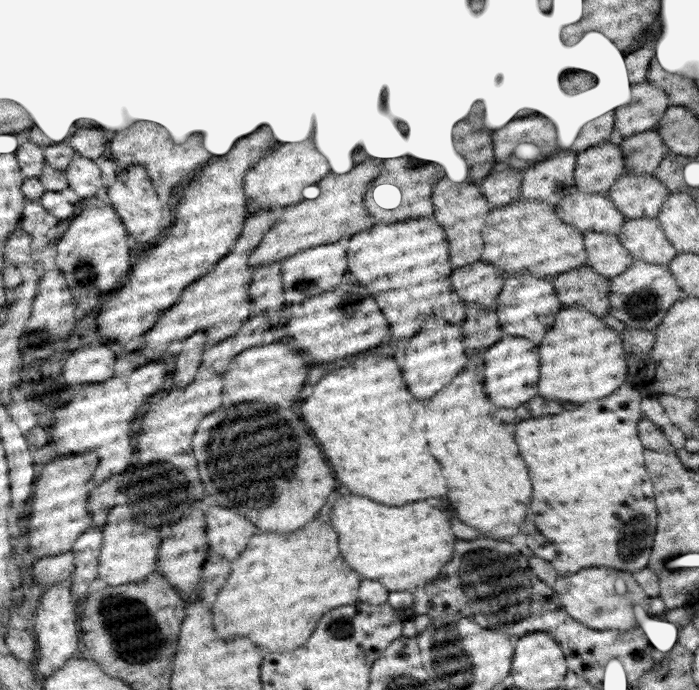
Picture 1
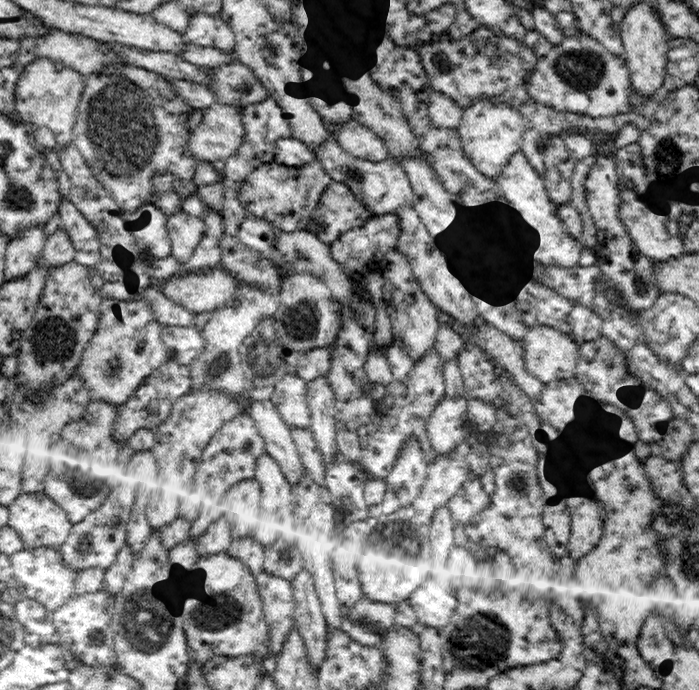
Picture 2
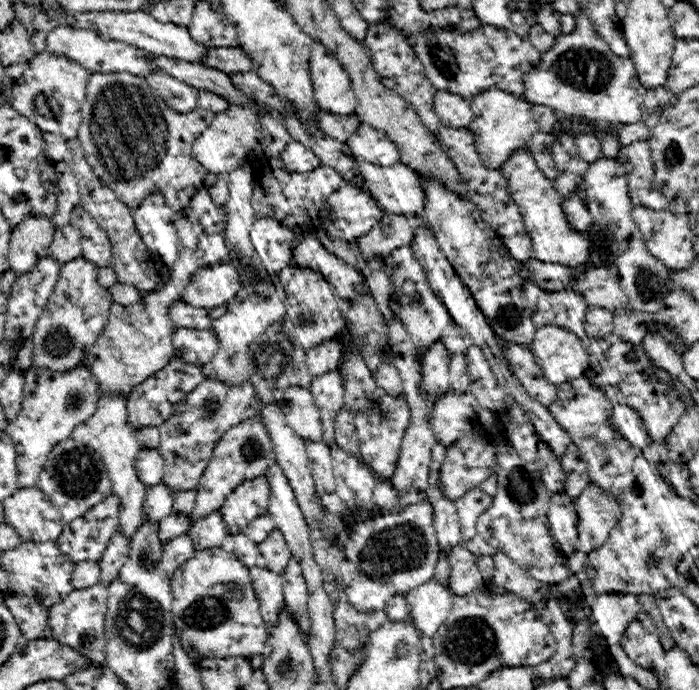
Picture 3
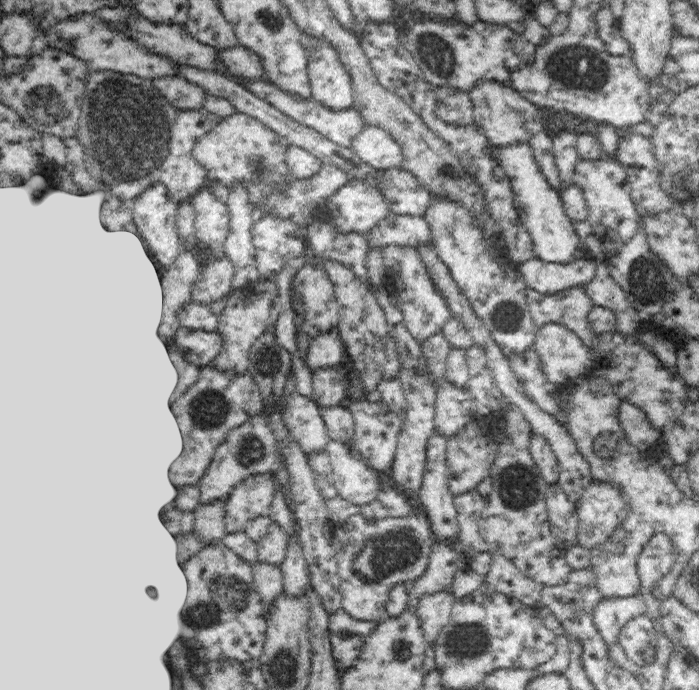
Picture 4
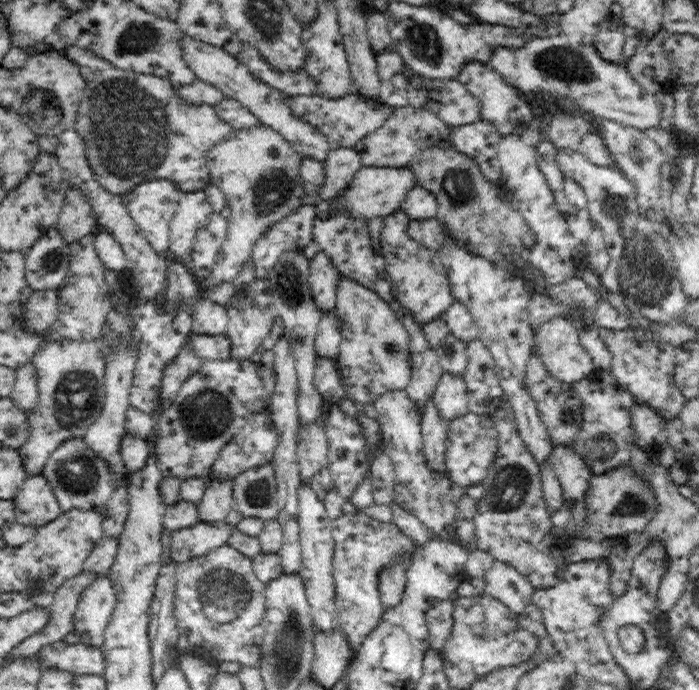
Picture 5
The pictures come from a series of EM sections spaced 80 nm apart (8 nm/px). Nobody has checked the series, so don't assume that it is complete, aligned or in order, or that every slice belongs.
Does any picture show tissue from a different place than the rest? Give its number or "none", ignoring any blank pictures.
1

